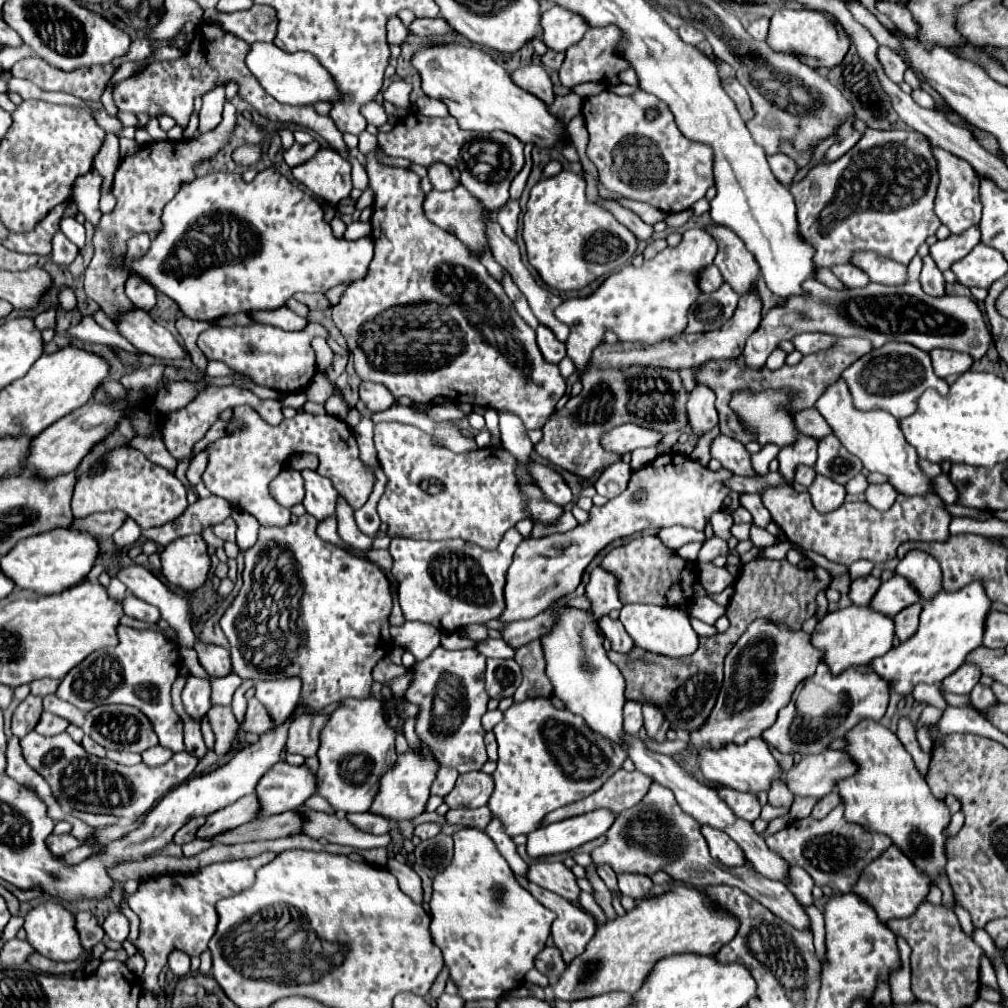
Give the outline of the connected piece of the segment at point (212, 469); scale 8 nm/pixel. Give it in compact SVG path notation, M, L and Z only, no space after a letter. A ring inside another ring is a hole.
M245 405L233 409L233 421L239 425L237 431L207 445L209 465L203 473L203 483L213 495L253 515L263 527L285 527L291 519L289 509L281 507L269 495L267 487L293 453L315 453L319 457L316 471L330 479L353 509L363 507L373 491L373 473L359 461L355 433L345 421L331 415L309 415L299 411L293 419L283 419L281 425L271 427Z

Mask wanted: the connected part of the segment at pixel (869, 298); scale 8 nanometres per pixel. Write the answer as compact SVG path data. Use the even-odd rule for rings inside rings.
M915 255L909 263L909 279L901 287L887 287L879 283L869 283L861 289L845 289L835 291L819 283L817 279L809 279L803 283L807 291L805 297L791 297L783 307L771 309L759 329L747 339L743 349L743 359L747 367L763 367L767 357L773 353L779 341L791 339L803 331L821 331L835 337L865 337L873 343L873 347L881 347L887 341L905 341L913 343L923 351L931 351L935 347L953 349L969 353L973 359L981 359L987 349L997 341L989 331L983 313L969 297L929 297L919 285L921 257Z

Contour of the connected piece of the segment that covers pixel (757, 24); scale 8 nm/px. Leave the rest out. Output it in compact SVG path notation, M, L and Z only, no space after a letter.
M757 19L757 21L753 21L749 27L747 27L747 33L753 37L753 39L757 39L757 41L763 41L765 37L767 37L767 29L769 29L769 19Z

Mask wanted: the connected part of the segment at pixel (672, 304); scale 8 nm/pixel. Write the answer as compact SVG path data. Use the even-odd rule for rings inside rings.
M687 229L677 247L665 247L641 267L623 267L619 273L609 275L585 299L563 301L553 313L569 327L567 355L575 361L577 371L585 371L589 353L603 341L607 331L613 331L619 341L641 341L647 345L681 335L687 327L689 307L701 295L697 273L701 273L703 267L713 265L713 259L705 261L705 257L709 257L707 253L715 259L715 239L703 229Z

